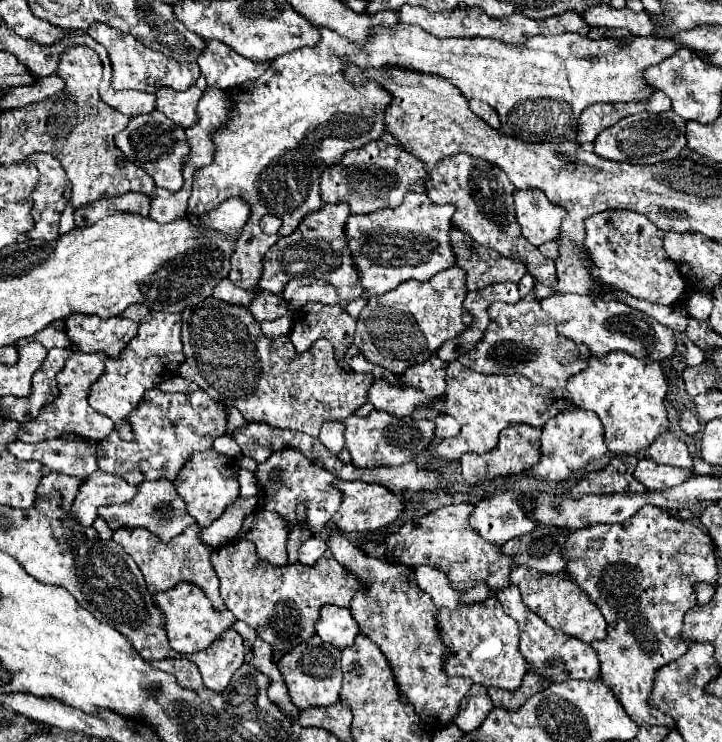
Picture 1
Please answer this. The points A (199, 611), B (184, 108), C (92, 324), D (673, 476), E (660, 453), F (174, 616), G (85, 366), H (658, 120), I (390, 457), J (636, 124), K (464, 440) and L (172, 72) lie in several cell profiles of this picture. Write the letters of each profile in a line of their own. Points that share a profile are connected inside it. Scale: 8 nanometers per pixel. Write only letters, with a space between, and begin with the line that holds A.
A F
B
C
D
E
G
H J
I
K
L

